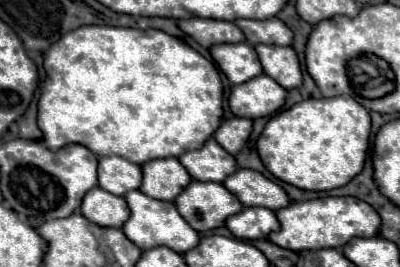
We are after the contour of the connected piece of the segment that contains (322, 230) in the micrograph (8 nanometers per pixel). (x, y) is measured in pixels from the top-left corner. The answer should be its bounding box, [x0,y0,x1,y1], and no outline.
[267,197,381,251]

